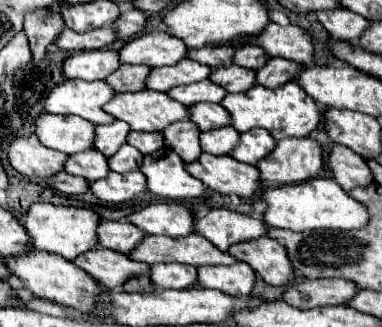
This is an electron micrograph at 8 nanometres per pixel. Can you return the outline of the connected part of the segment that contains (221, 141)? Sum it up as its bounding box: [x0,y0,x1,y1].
[200,126,240,154]

